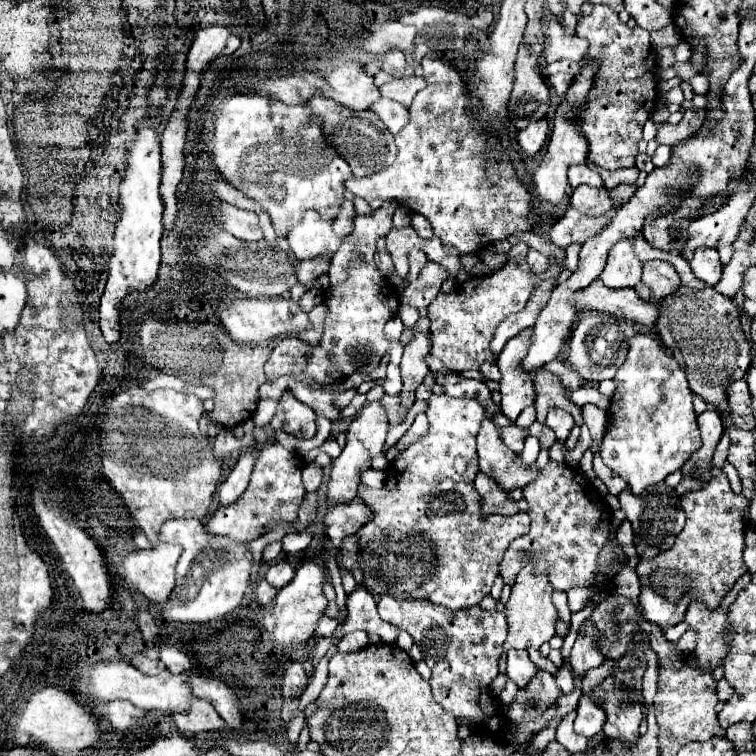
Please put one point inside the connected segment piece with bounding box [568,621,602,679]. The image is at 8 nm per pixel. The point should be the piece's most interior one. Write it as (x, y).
(584, 656)

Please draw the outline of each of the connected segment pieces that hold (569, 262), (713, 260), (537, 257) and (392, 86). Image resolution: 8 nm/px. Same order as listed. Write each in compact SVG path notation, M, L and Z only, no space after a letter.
M578 243L566 247L566 261L564 261L564 263L566 263L566 267L568 267L570 271L574 271L576 265L578 265L578 253L580 253L580 247L582 247L582 245L578 245Z
M698 247L694 257L690 259L692 273L702 279L706 285L716 285L722 277L722 265L718 259L718 251L710 247Z
M530 249L528 255L526 255L526 259L530 261L530 267L532 267L534 271L544 271L544 269L548 267L548 261L550 261L546 255L542 255L542 253L536 251L536 249Z
M412 75L412 77L404 77L404 79L390 81L390 83L382 85L380 91L382 91L382 93L398 93L398 97L402 97L402 99L394 99L394 101L402 103L404 107L410 107L414 95L416 95L422 87L426 87L426 81L424 81L422 77Z

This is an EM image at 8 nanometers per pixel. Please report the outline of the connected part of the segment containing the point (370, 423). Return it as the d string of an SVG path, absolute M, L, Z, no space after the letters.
M380 401L366 403L362 407L362 411L352 419L352 423L348 427L346 447L342 449L340 457L334 459L334 465L332 465L330 483L328 483L328 503L330 505L350 503L354 499L362 471L370 469L372 457L378 455L378 453L382 453L382 449L384 449L386 435L388 435L388 425L390 423L388 423L388 417L386 417L386 409L384 409L384 405Z

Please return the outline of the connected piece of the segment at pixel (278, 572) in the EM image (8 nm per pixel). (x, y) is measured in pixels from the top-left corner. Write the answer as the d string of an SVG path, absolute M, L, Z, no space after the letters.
M276 563L276 565L272 565L272 567L266 571L266 575L264 575L264 579L266 579L274 589L282 589L284 585L288 585L288 583L292 581L292 577L294 577L294 569L292 569L288 563Z

